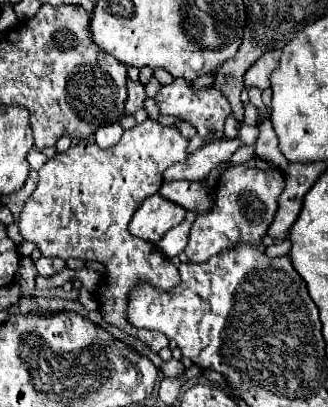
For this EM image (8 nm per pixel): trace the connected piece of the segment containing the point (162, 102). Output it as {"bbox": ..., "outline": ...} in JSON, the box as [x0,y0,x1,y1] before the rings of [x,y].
{"bbox":[156,80,232,140],"outline":[[[174,80],[172,84],[160,88],[160,92],[158,92],[158,96],[156,96],[156,102],[158,102],[162,114],[172,114],[172,116],[176,116],[176,118],[180,118],[180,120],[192,124],[200,136],[210,136],[210,132],[214,130],[220,140],[224,138],[222,126],[224,126],[226,116],[228,116],[232,110],[230,110],[230,106],[228,106],[228,100],[226,100],[216,88],[208,86],[208,88],[200,90],[200,92],[194,92],[190,82]]]}

